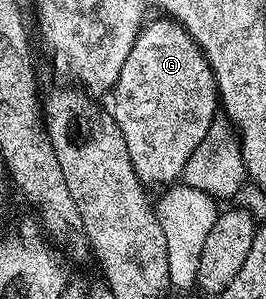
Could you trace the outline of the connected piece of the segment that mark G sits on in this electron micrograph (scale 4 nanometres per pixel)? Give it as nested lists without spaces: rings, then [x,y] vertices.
[[[149,20],[141,28],[134,47],[130,47],[130,55],[126,55],[126,63],[122,63],[122,75],[118,75],[116,86],[110,90],[112,118],[118,123],[118,131],[122,131],[122,139],[126,139],[130,163],[146,187],[168,187],[183,178],[190,155],[194,155],[196,148],[213,132],[216,109],[218,113],[216,80],[206,55],[177,21],[163,20]]]

